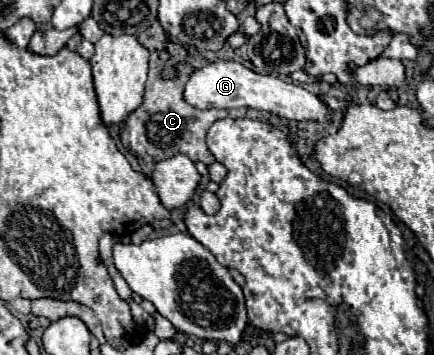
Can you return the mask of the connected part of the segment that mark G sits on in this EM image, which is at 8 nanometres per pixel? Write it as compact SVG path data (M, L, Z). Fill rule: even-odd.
M217 61L197 69L185 85L185 101L197 109L253 107L271 111L291 121L333 121L333 113L315 93L309 93L301 85L281 81L273 75L259 75L237 61Z

